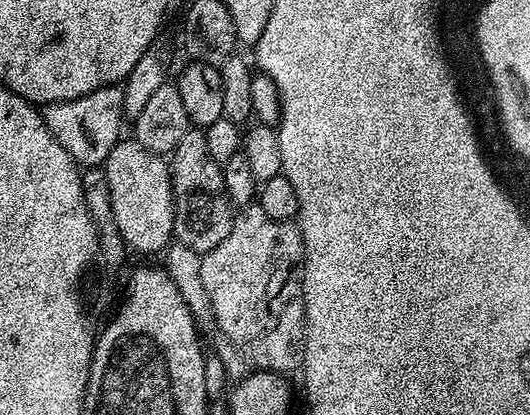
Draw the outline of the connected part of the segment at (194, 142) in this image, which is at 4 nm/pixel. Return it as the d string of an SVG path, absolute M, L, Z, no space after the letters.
M188 128L181 136L177 148L169 155L171 168L171 187L175 201L174 241L193 248L201 256L208 254L225 236L229 236L233 221L233 203L225 192L222 165L209 156L209 143L203 130Z

